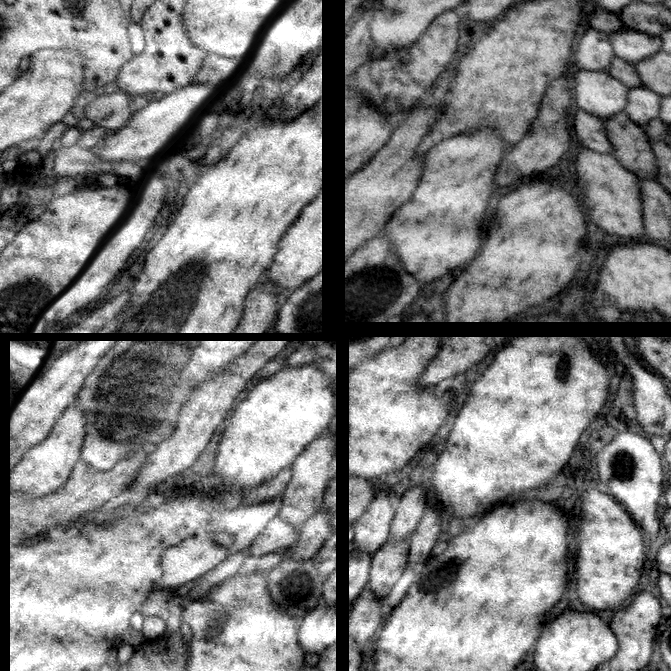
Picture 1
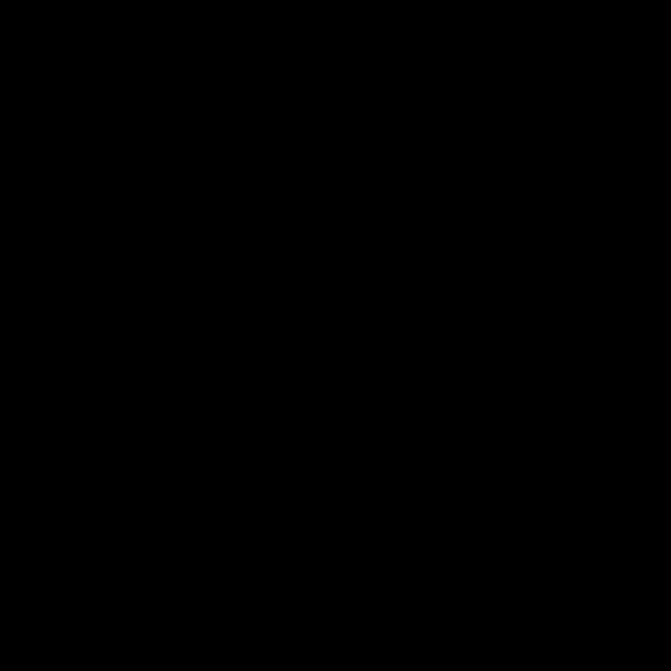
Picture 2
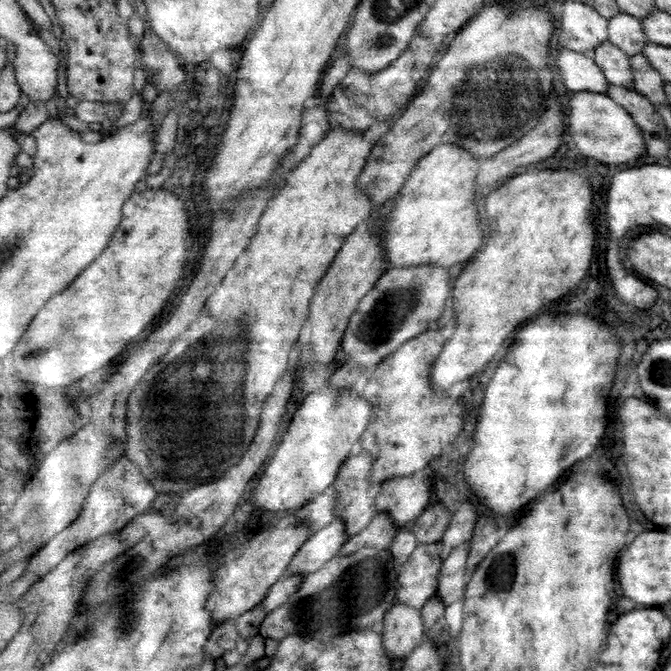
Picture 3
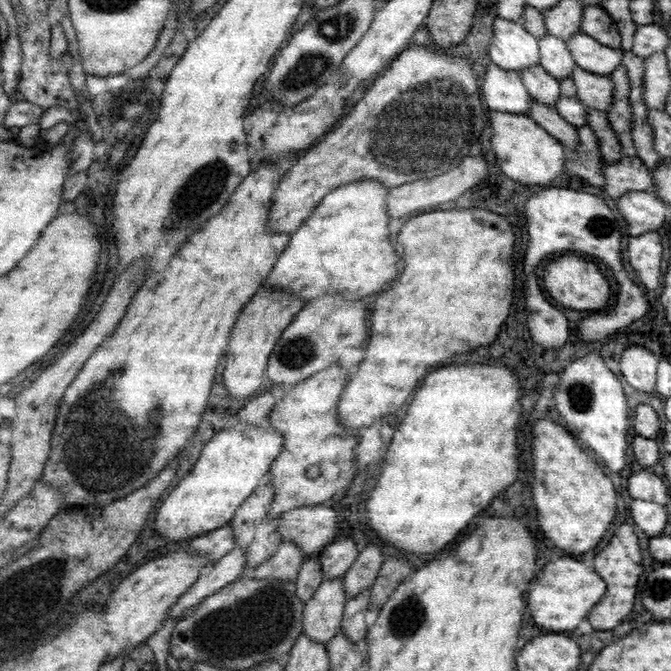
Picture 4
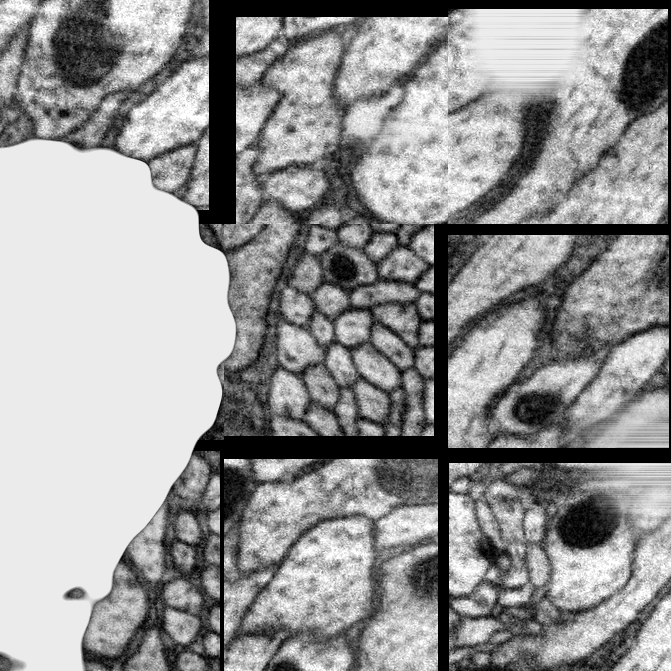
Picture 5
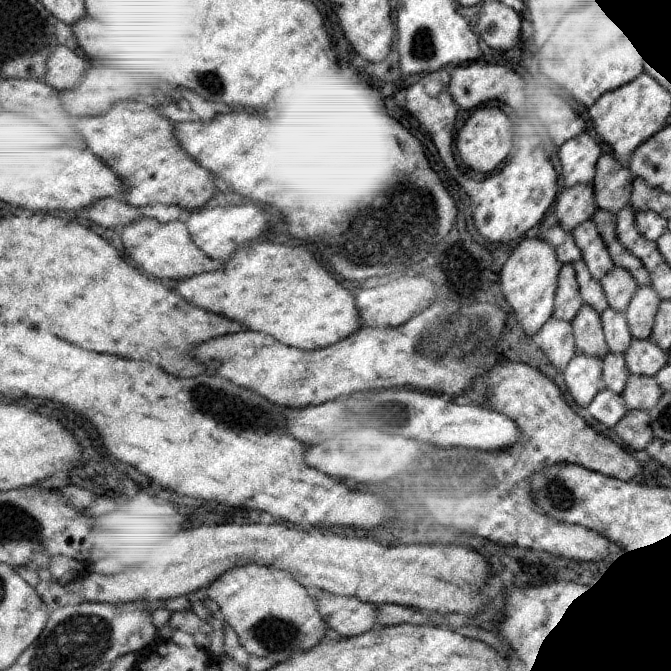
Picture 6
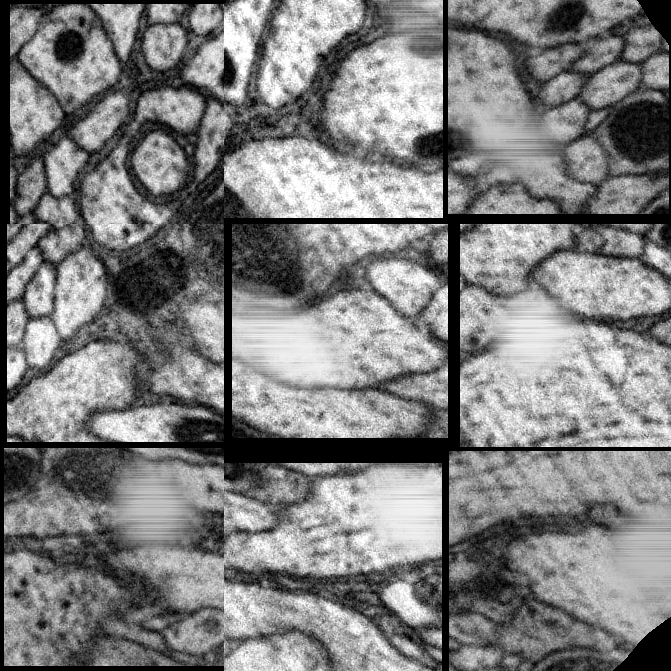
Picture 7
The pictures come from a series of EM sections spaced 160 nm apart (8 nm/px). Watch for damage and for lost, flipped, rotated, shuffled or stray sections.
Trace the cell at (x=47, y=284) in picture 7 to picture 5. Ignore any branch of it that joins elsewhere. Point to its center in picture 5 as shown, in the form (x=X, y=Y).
(x=323, y=421)

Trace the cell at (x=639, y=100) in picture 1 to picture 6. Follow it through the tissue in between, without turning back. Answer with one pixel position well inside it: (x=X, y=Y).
(x=617, y=335)

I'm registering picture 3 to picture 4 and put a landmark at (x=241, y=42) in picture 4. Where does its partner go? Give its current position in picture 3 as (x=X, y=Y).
(x=297, y=30)

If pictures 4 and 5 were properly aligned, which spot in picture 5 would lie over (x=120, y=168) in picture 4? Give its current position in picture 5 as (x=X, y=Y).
(x=591, y=14)

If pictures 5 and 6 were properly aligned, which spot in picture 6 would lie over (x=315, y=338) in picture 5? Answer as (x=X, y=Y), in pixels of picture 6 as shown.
(x=615, y=356)

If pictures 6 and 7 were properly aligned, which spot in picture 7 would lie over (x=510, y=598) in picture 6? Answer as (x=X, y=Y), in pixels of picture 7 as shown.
(x=20, y=583)

